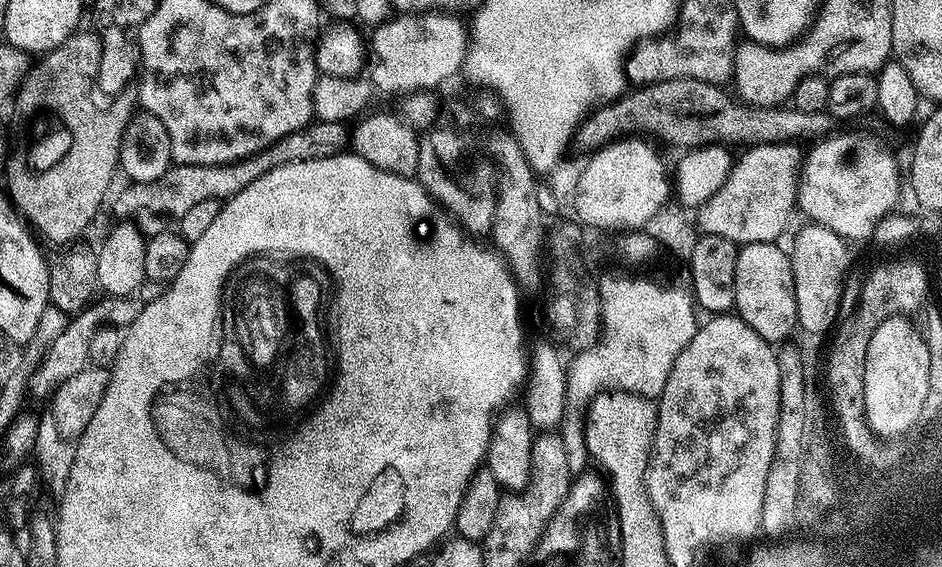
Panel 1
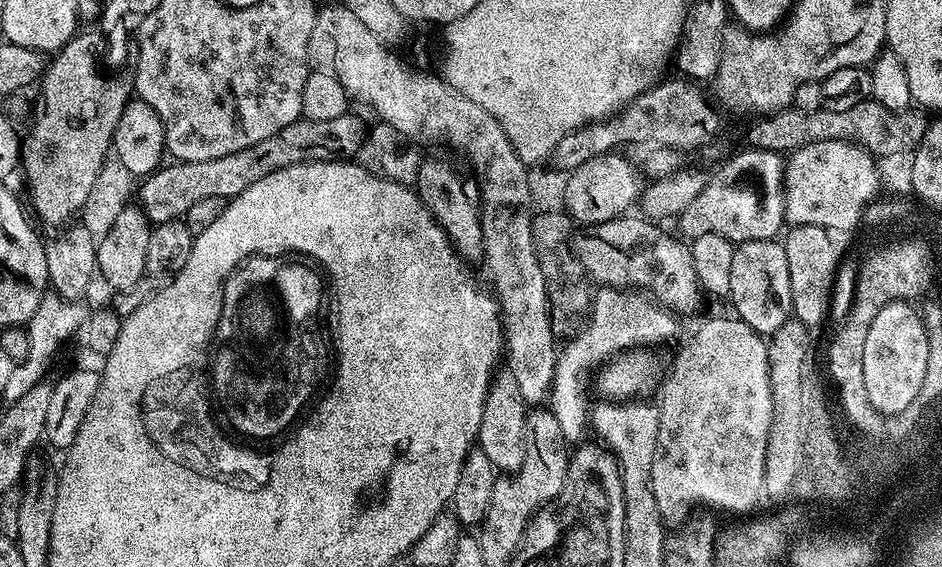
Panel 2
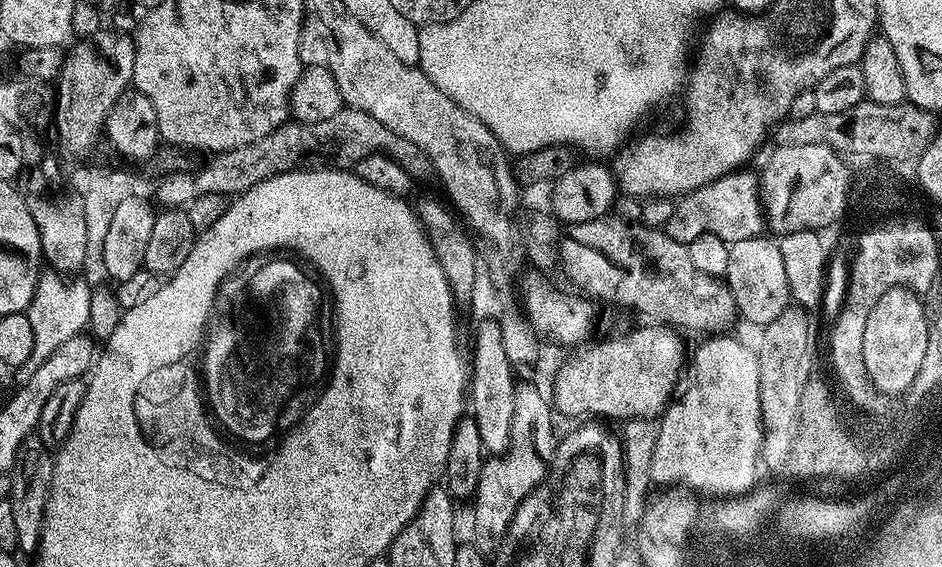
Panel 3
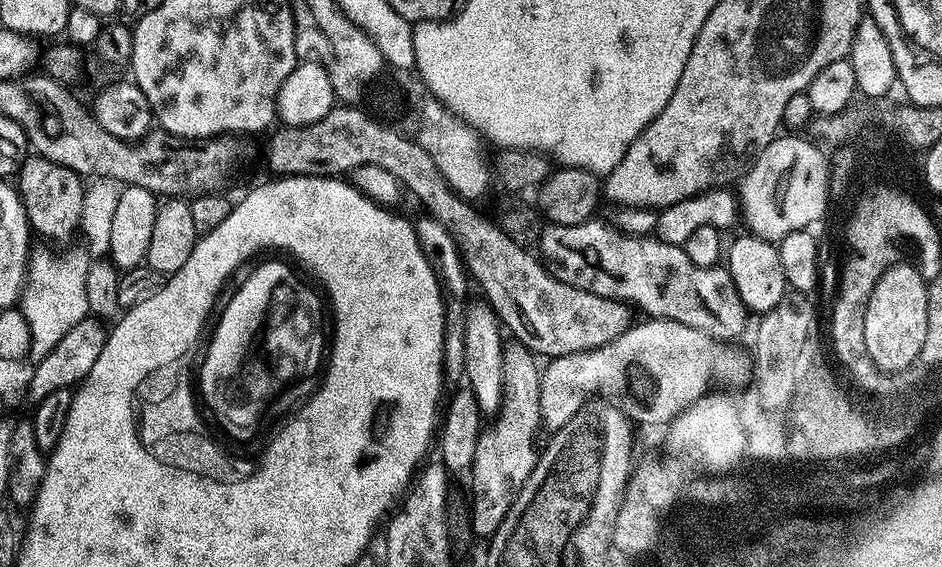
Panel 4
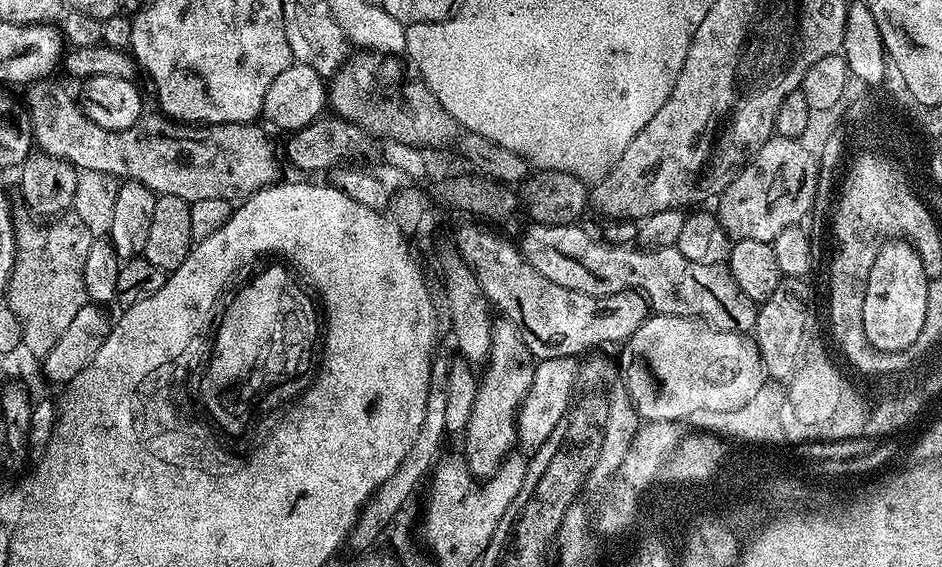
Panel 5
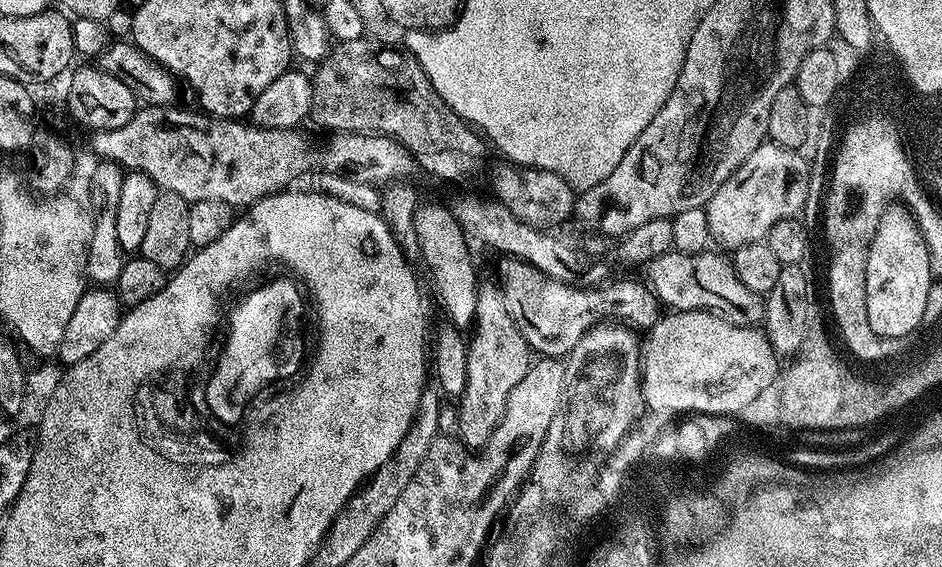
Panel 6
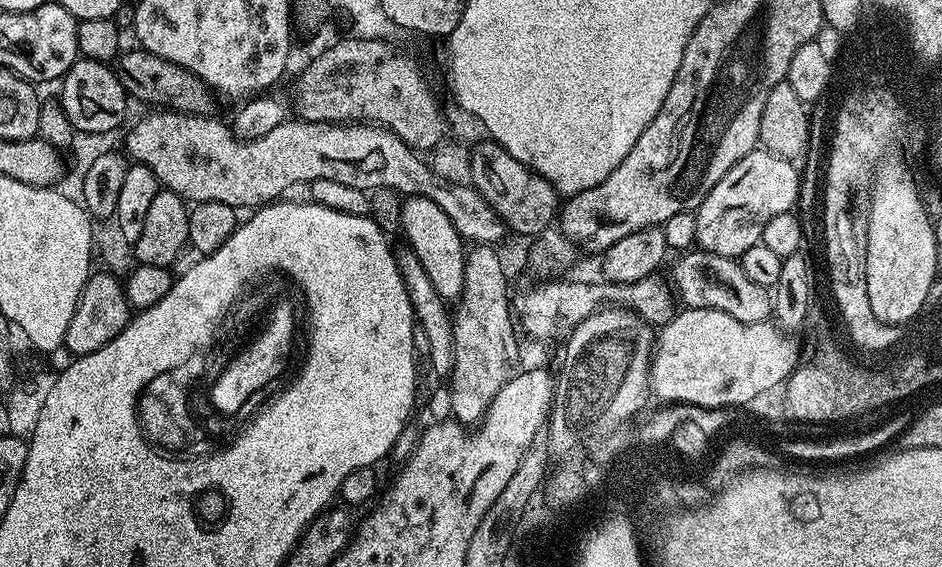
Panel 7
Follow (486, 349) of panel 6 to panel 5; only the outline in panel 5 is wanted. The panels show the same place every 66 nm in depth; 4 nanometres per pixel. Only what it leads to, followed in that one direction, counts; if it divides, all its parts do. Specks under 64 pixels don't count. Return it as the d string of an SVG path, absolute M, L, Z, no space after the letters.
M497 319L492 325L492 353L486 364L486 382L481 383L464 432L464 452L468 455L466 467L473 477L495 477L501 471L500 463L518 444L518 417L538 363L524 341L524 333L515 323Z

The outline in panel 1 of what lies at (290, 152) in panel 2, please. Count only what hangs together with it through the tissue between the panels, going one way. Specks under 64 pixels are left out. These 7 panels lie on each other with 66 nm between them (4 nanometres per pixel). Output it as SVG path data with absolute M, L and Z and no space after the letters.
M316 120L302 130L294 134L288 134L286 138L279 140L269 148L248 156L245 160L237 160L234 164L215 164L214 166L194 166L193 164L173 163L172 167L149 184L129 183L129 188L120 192L121 217L134 217L135 223L141 232L148 234L161 227L160 220L156 216L172 216L178 218L191 210L194 202L206 202L206 198L216 198L223 202L232 196L237 196L250 182L254 182L260 176L264 176L272 168L277 168L290 162L299 160L317 160L326 156L334 156L343 153L350 144L350 132L341 122L326 122Z

